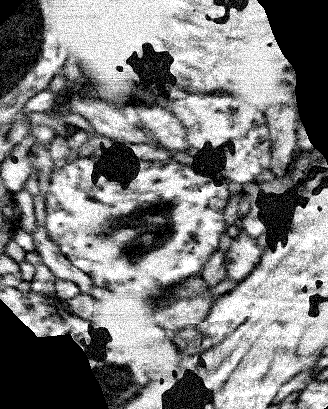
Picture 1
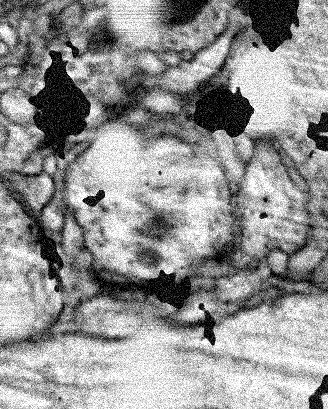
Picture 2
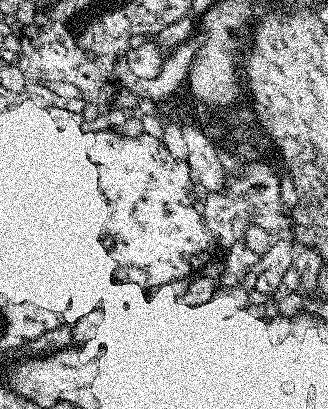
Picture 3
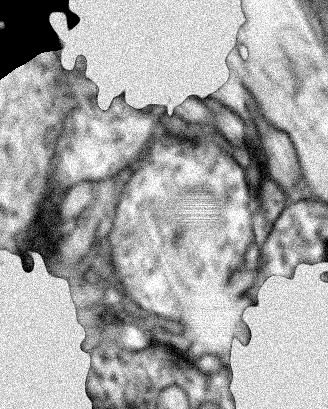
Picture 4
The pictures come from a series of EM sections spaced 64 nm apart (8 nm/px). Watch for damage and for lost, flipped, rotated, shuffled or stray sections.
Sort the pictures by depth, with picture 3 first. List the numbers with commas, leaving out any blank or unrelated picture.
3, 2, 4, 1

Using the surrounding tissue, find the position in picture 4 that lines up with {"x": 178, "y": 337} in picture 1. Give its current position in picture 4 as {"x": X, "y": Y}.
{"x": 291, "y": 197}

